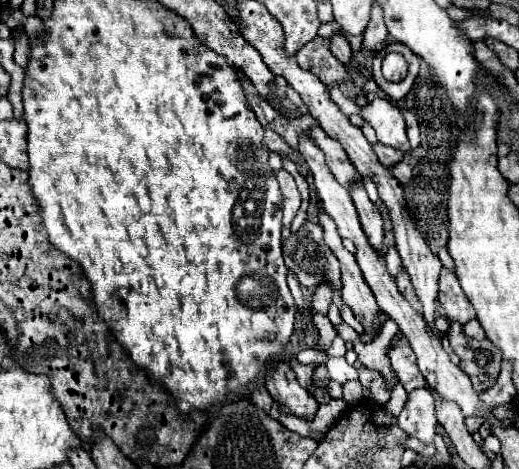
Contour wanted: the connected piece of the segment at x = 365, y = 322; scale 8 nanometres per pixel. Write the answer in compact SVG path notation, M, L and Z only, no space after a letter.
M323 209L319 211L319 219L321 219L321 227L325 231L325 241L331 247L331 251L335 251L335 255L337 255L341 267L343 267L341 297L353 309L357 321L365 327L365 335L377 337L379 331L381 331L381 323L377 321L377 315L381 313L381 309L375 301L375 295L369 289L369 285L365 285L361 269L359 269L353 253L349 253L343 247L335 223L325 215Z

